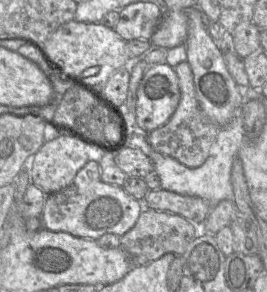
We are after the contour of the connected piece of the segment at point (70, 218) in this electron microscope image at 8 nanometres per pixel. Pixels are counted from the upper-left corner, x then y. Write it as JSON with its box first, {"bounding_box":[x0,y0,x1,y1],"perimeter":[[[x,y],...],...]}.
{"bounding_box":[42,160,143,240],"perimeter":[[[91,160],[68,187],[47,195],[42,212],[43,228],[92,240],[98,240],[106,233],[121,237],[136,224],[143,209],[143,202],[126,193],[122,186],[103,182],[100,164]]]}

